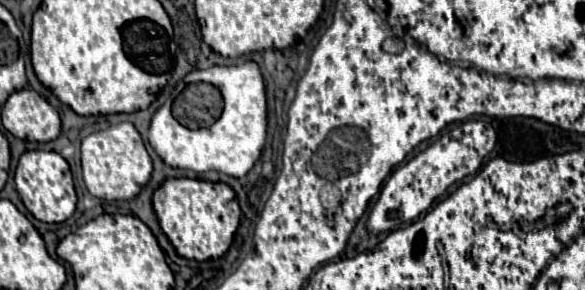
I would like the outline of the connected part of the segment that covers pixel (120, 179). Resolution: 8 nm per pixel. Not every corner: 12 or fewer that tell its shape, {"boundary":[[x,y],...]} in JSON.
{"boundary":[[134,124],[82,140],[92,196],[132,200],[152,160]]}

